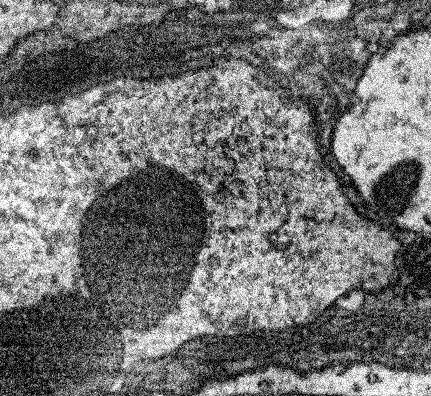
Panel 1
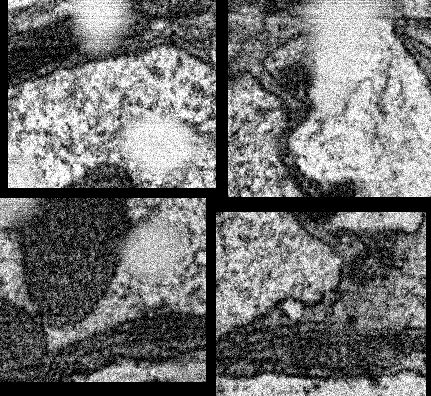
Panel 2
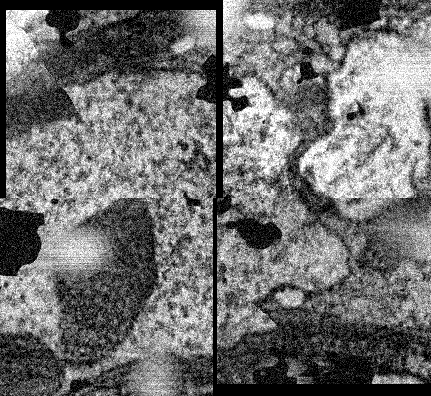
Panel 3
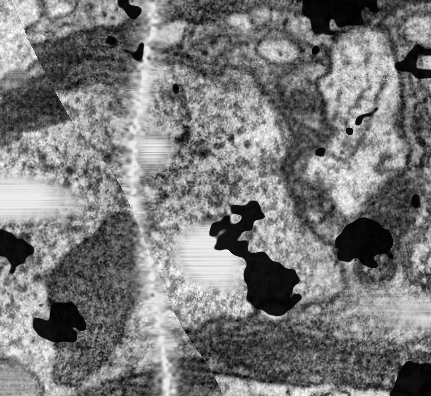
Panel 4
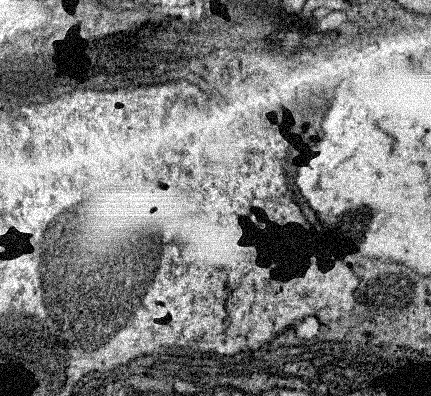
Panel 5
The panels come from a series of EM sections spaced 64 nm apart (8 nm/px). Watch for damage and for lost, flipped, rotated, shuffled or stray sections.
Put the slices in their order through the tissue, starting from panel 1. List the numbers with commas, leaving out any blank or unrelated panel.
1, 5, 2, 3, 4

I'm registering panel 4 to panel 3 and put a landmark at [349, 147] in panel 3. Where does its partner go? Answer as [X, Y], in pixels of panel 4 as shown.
[335, 152]

